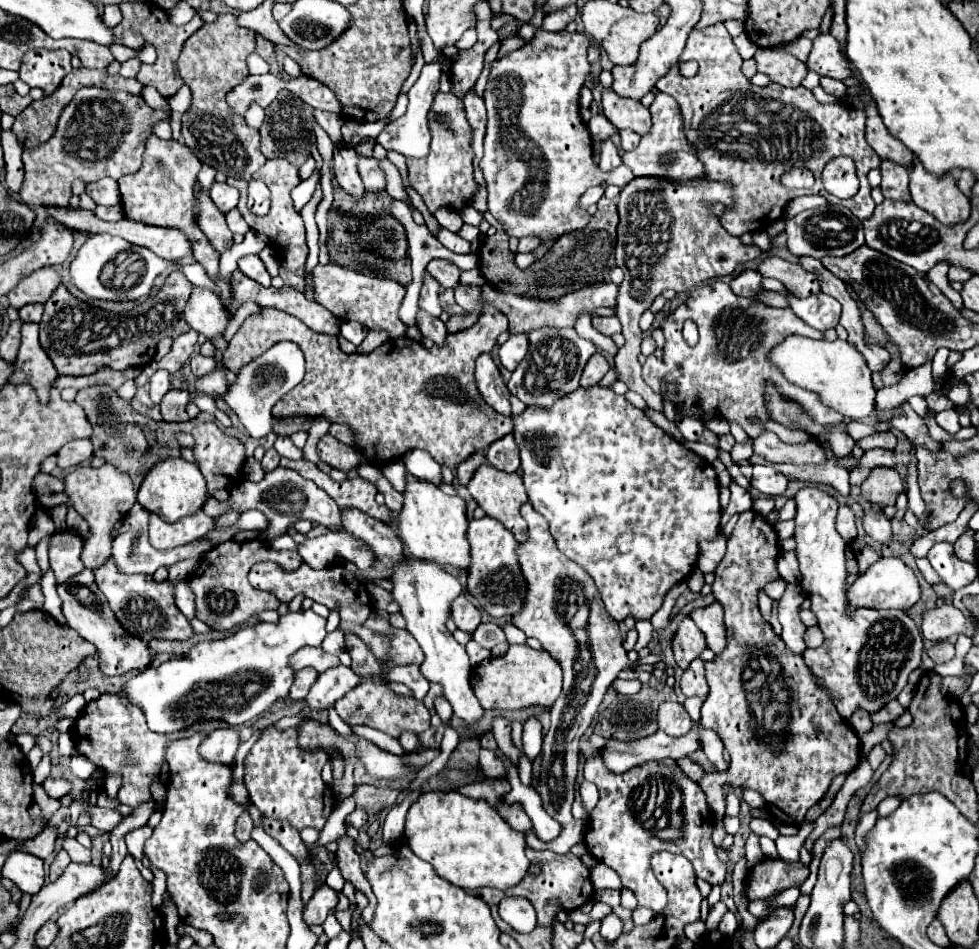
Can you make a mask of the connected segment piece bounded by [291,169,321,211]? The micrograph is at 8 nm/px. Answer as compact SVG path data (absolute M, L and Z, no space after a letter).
M315 169L313 175L311 175L309 179L301 181L301 183L295 187L295 191L291 193L297 211L301 211L303 205L313 197L313 193L315 193L315 189L317 189L317 185L319 185L319 177L321 177L321 173L319 173L319 169Z

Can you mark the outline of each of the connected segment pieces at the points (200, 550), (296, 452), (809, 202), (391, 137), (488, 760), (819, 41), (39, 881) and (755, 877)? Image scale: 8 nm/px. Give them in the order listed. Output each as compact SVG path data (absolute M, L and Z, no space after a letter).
M139 503L133 505L133 509L129 511L127 515L127 523L129 523L129 529L119 533L113 541L113 557L117 561L117 567L119 571L123 573L147 573L147 575L153 575L159 567L171 567L173 563L179 563L183 559L203 559L207 553L209 553L209 541L205 541L205 537L201 539L195 539L195 543L191 545L185 545L185 547L177 547L177 549L169 549L169 551L157 551L149 539L147 539L147 519L149 519L149 511L145 511Z
M279 435L277 441L275 441L275 449L277 449L277 453L281 457L289 457L289 459L301 459L303 457L303 449L295 447L289 437L281 437Z
M804 195L793 199L785 209L783 217L789 219L802 211L827 205L827 200L819 195Z
M431 61L431 63L425 63L423 69L421 69L421 77L415 81L415 85L409 89L407 97L409 97L409 105L407 105L407 111L403 117L391 121L385 125L385 129L379 133L377 141L385 147L385 149L393 149L401 155L407 155L407 157L425 157L429 153L429 141L431 141L431 135L429 135L429 127L427 127L427 113L431 109L431 103L435 99L435 95L439 93L439 79L441 79L441 61Z
M481 747L479 753L480 760L482 760L484 775L488 779L507 778L507 770L503 761L501 761L501 759L499 759L493 751Z
M817 35L813 39L813 49L807 57L807 67L819 73L821 77L825 75L841 81L853 73L839 41L833 35Z
M13 851L1 869L1 877L11 879L23 893L37 893L43 887L43 861L25 851Z
M763 859L749 875L747 897L749 899L769 899L775 891L801 885L809 875L809 869L801 863L785 863L781 859Z

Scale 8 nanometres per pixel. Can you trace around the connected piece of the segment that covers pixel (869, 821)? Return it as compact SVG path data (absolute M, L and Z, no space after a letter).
M875 811L867 813L867 815L859 821L859 825L857 825L857 829L855 829L855 845L859 847L859 851L863 851L863 847L865 847L865 835L873 829L873 823L877 823L877 813L875 813Z

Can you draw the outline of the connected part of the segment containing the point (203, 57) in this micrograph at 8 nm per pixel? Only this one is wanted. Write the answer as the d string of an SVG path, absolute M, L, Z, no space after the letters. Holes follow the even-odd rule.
M219 13L213 23L205 23L183 45L177 67L183 81L193 91L193 105L183 115L183 143L193 147L193 153L201 163L209 161L207 157L211 157L211 163L215 167L259 169L265 161L263 153L259 151L259 131L245 127L245 119L233 115L225 103L225 93L235 85L239 85L249 75L247 57L253 51L255 51L255 31L243 29L237 23L237 17L231 13ZM213 143L219 143L221 147Z

